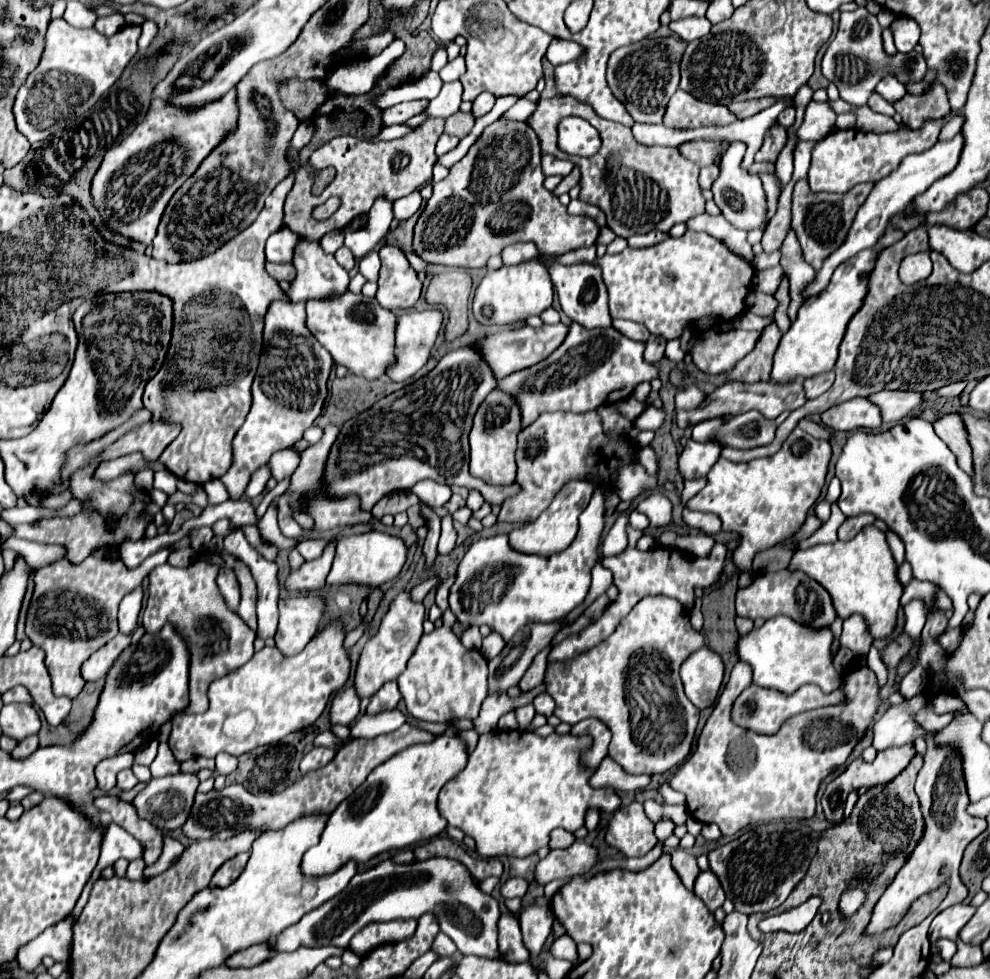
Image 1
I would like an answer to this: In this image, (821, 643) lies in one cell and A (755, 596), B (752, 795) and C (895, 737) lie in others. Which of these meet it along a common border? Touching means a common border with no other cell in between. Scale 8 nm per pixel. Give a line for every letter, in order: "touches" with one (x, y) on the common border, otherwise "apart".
A: touches (798, 622)
B: touches (748, 667)
C: apart

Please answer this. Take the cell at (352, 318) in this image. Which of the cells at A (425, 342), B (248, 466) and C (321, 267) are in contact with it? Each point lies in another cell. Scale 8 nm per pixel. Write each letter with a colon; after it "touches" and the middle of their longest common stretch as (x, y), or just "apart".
A: touches (393, 346)
B: touches (315, 337)
C: touches (327, 295)

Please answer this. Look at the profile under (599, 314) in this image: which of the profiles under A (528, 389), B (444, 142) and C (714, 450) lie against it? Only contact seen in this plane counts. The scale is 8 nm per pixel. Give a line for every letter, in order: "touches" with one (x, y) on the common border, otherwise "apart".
A: touches (590, 329)
B: apart
C: apart

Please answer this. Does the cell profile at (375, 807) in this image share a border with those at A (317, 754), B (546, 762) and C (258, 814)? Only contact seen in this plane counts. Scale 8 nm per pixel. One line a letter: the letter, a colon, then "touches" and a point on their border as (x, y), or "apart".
A: apart
B: touches (443, 786)
C: touches (377, 766)

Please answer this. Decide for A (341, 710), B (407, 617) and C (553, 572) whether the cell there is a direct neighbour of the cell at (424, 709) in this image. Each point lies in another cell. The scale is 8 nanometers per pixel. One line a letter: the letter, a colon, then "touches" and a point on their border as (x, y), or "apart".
A: apart
B: touches (409, 657)
C: touches (453, 612)

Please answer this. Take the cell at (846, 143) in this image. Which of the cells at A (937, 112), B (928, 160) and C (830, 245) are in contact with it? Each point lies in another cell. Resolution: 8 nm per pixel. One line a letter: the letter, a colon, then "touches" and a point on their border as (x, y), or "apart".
A: touches (923, 123)
B: touches (904, 156)
C: touches (832, 192)

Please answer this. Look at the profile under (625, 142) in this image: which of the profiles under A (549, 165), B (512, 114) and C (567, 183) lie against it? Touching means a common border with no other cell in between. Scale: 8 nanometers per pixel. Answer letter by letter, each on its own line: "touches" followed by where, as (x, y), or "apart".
A: touches (560, 158)
B: touches (533, 112)
C: touches (580, 173)

